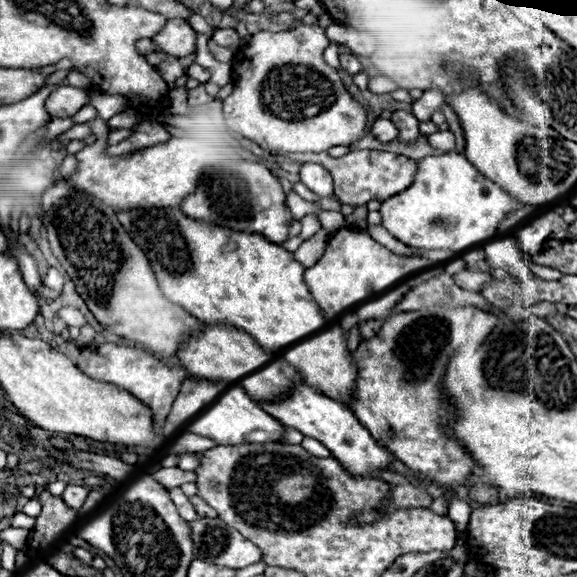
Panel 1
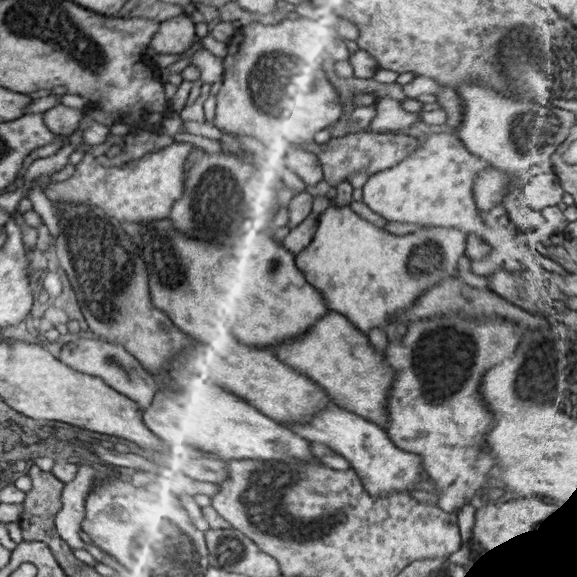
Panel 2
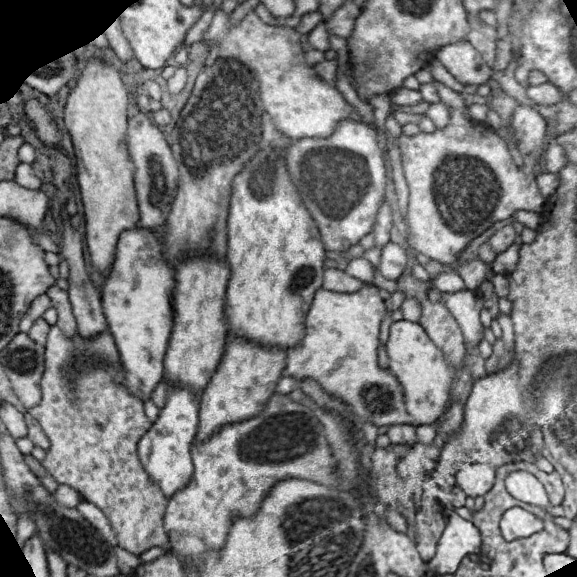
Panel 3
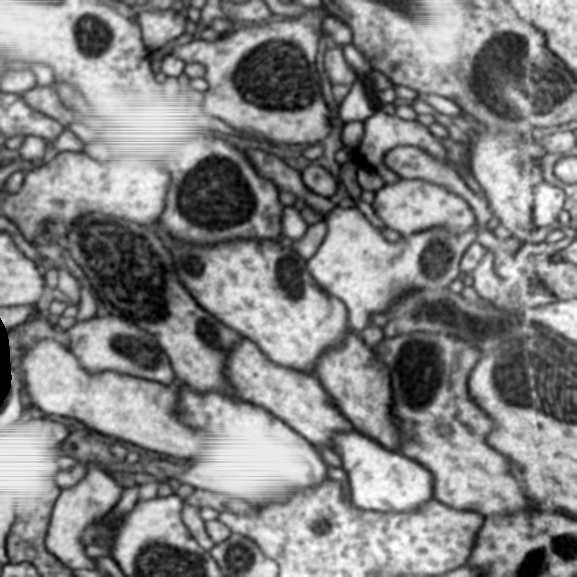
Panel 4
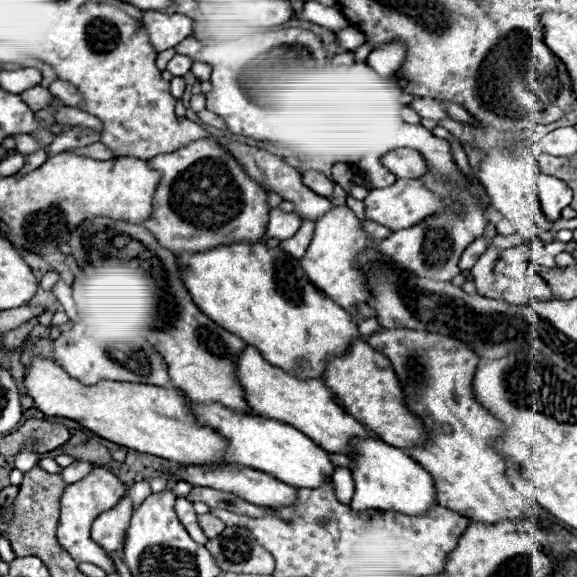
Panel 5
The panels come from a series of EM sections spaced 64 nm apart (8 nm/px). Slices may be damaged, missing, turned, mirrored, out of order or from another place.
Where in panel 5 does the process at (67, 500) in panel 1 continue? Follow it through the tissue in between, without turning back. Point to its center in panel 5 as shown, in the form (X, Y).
(76, 472)

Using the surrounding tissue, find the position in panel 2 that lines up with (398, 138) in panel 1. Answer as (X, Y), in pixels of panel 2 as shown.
(383, 119)

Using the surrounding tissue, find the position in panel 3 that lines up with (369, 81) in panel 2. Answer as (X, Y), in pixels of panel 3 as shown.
(492, 277)

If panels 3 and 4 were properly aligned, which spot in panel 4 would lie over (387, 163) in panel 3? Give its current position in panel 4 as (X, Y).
(224, 136)

